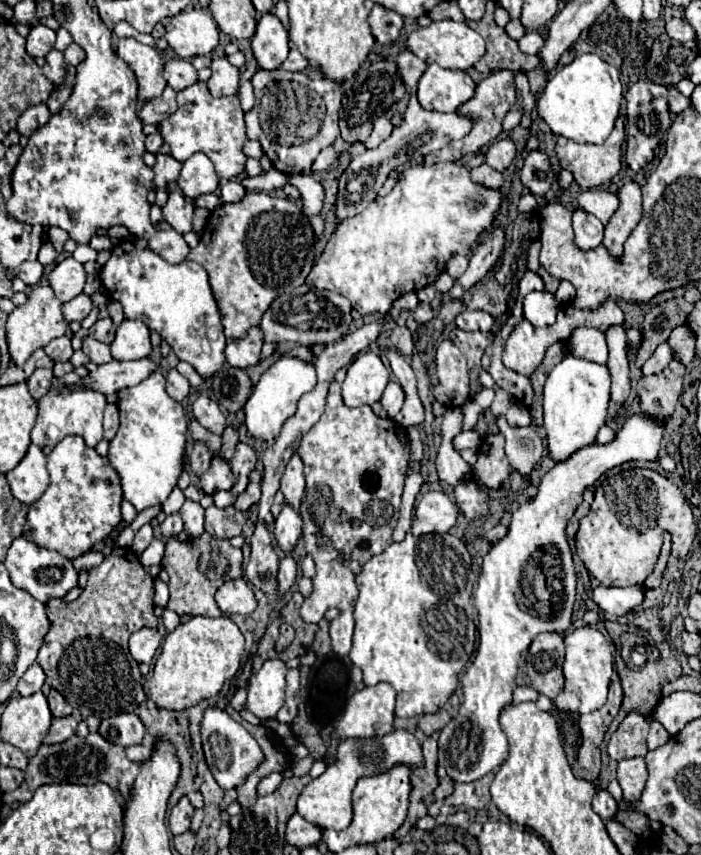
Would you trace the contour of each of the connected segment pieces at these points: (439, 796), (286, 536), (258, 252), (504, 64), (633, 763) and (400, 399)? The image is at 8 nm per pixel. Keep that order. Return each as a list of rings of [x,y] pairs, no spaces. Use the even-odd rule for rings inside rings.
[[[442,767],[437,768],[437,776],[439,785],[438,788],[434,790],[433,796],[435,800],[443,800],[446,796],[452,794],[452,790],[454,790],[454,782],[450,780],[450,776],[446,774],[446,770]]]
[[[284,506],[280,516],[274,520],[274,538],[284,554],[290,554],[302,534],[302,518],[300,512]]]
[[[246,192],[240,202],[222,204],[210,212],[208,224],[200,236],[200,244],[190,250],[188,260],[198,262],[208,272],[208,280],[222,314],[224,334],[228,338],[246,336],[248,328],[260,324],[260,316],[272,300],[284,292],[302,286],[314,264],[314,230],[308,216],[290,198],[276,198],[264,192]]]
[[[488,2],[486,14],[482,20],[474,22],[474,30],[486,40],[486,54],[482,56],[480,62],[474,64],[474,68],[482,74],[490,74],[494,70],[520,70],[520,72],[530,72],[540,64],[540,56],[528,56],[518,48],[518,42],[512,40],[510,36],[504,36],[504,28],[496,26],[494,22],[494,10],[496,6]]]
[[[636,756],[636,758],[624,758],[618,762],[616,780],[624,790],[624,800],[628,800],[630,804],[640,800],[646,778],[648,778],[648,772],[646,772],[644,758]]]
[[[394,380],[388,382],[388,386],[386,386],[386,390],[384,390],[382,398],[380,398],[380,404],[388,412],[390,418],[394,418],[400,412],[402,404],[404,404],[404,392],[402,392],[398,382],[394,382]]]

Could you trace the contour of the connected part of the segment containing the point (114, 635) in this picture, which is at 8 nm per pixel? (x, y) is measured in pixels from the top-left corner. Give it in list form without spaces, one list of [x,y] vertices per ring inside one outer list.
[[[114,548],[110,556],[104,558],[104,562],[94,568],[88,574],[88,584],[84,592],[74,602],[64,600],[50,600],[46,604],[50,630],[44,638],[44,644],[38,652],[38,664],[46,672],[46,684],[50,684],[54,690],[58,690],[68,704],[82,714],[82,718],[88,718],[90,712],[98,716],[100,720],[120,714],[120,712],[132,712],[140,702],[146,698],[142,690],[142,674],[138,668],[138,662],[128,654],[128,638],[132,632],[148,626],[156,628],[156,616],[154,616],[154,578],[142,568],[138,556],[128,548]]]

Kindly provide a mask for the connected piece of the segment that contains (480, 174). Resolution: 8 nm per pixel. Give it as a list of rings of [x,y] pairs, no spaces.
[[[480,164],[478,168],[472,168],[470,170],[472,174],[472,180],[476,184],[482,184],[482,186],[488,186],[488,188],[500,188],[502,186],[502,180],[504,176],[500,172],[496,172],[492,166],[488,164]]]

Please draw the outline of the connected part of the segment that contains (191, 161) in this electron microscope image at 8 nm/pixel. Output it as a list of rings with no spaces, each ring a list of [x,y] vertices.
[[[202,152],[192,154],[182,164],[178,186],[192,200],[196,200],[202,194],[214,192],[218,188],[218,176],[214,172],[214,164],[210,162],[210,158]]]

